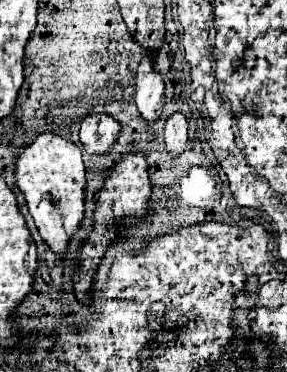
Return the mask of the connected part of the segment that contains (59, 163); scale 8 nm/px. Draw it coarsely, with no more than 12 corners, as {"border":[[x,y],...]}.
{"border":[[38,134],[16,178],[42,240],[64,256],[84,220],[82,150]]}

